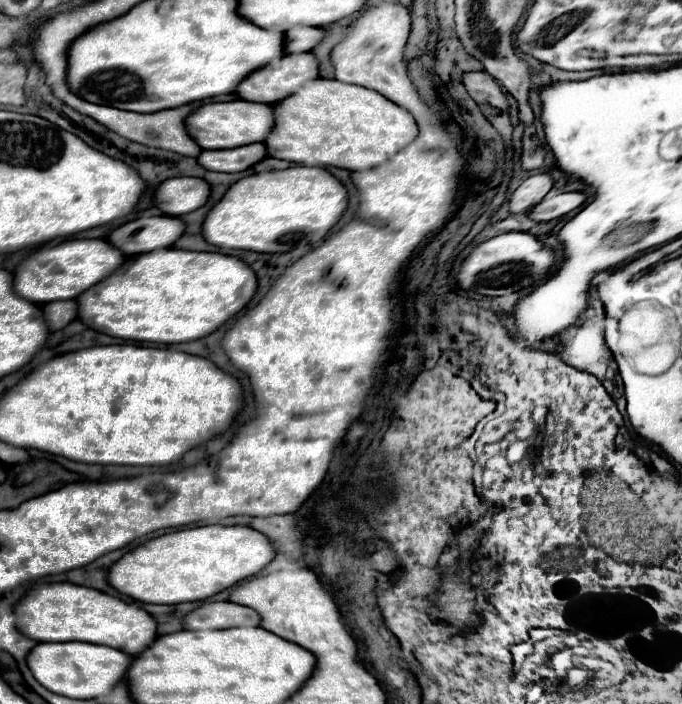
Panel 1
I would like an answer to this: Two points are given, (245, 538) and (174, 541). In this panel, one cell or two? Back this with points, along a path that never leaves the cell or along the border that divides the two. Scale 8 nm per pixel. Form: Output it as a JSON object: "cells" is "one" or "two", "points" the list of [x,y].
{"cells":"one","points":[[225,537]]}

